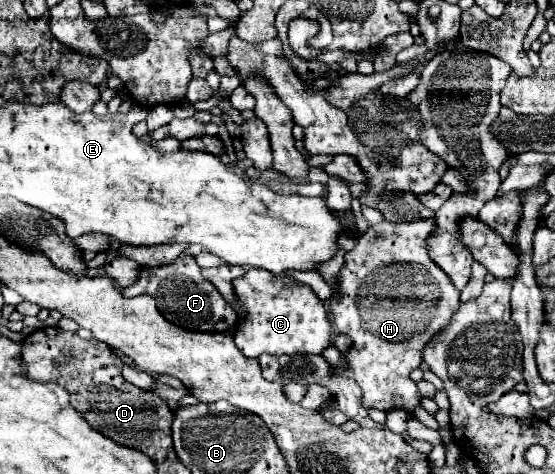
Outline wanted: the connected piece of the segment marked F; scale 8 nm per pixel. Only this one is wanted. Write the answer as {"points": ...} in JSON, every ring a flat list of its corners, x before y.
{"points":[[176,260,174,264,162,266,162,268,144,268,140,272,140,278,134,286,128,286,122,290,124,296,138,296,138,294,150,294,156,298,158,310,164,314,166,320,182,326,182,328,190,328,190,330,198,330,198,332,212,332,212,330,220,330,220,332,228,332,238,316,232,310,232,306,220,296,220,292,214,288,214,284,210,284,208,280,200,278,200,280,192,280,190,278,190,266,184,260]]}

